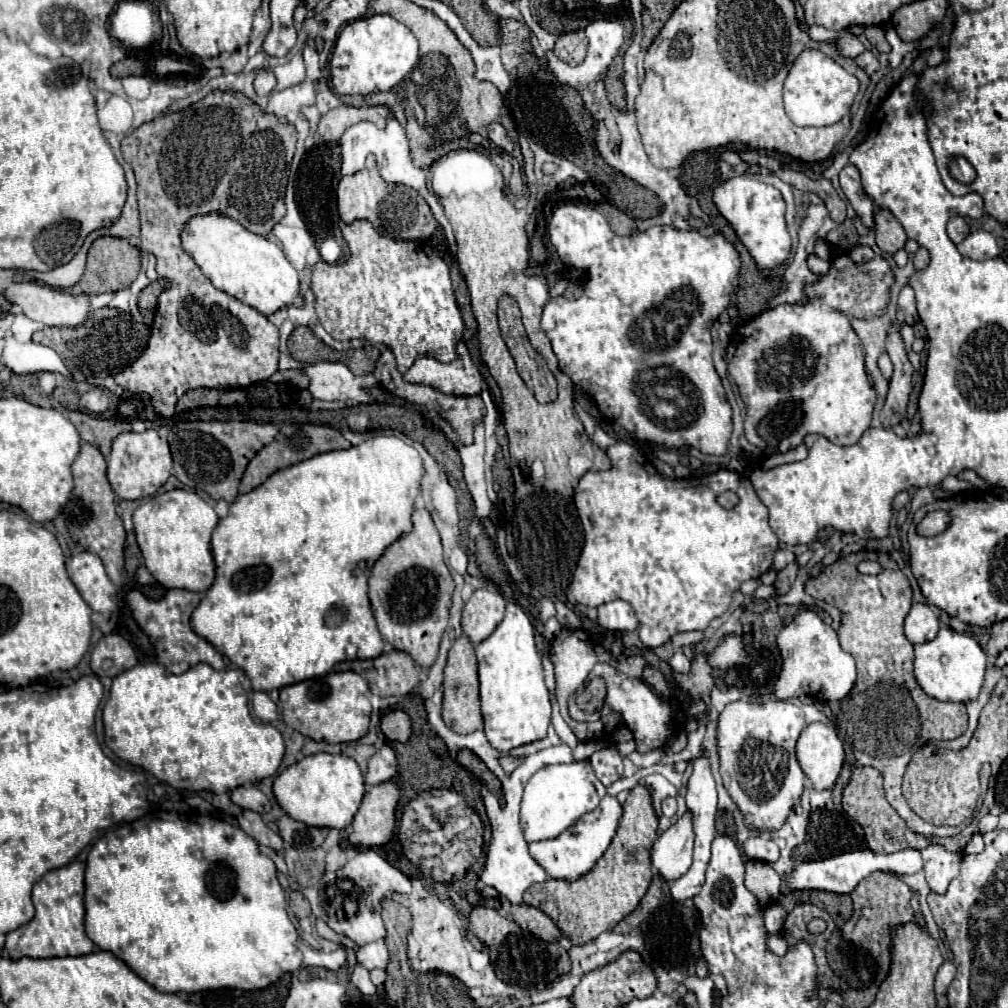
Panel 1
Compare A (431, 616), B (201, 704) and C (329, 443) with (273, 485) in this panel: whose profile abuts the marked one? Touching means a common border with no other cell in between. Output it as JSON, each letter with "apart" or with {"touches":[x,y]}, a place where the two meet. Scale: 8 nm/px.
{"A":{"touches":[370,573]},"B":{"touches":[240,669]},"C":{"touches":[293,464]}}

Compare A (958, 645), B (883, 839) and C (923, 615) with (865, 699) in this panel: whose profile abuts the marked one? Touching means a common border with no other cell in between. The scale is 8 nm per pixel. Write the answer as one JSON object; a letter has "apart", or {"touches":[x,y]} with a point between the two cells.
{"A":{"touches":[922,688]},"B":{"touches":[885,795]},"C":{"touches":[903,626]}}

